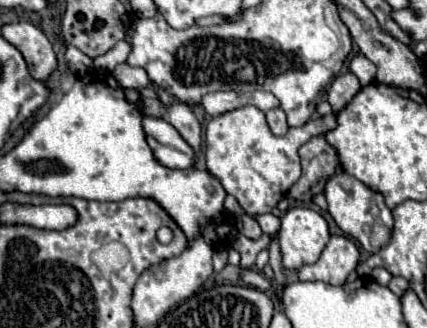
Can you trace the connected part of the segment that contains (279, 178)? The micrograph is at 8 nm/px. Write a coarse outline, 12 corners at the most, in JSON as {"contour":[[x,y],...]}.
{"contour":[[253,105],[205,131],[207,169],[243,207],[237,229],[261,237],[301,175],[299,147],[335,115],[275,137]]}

